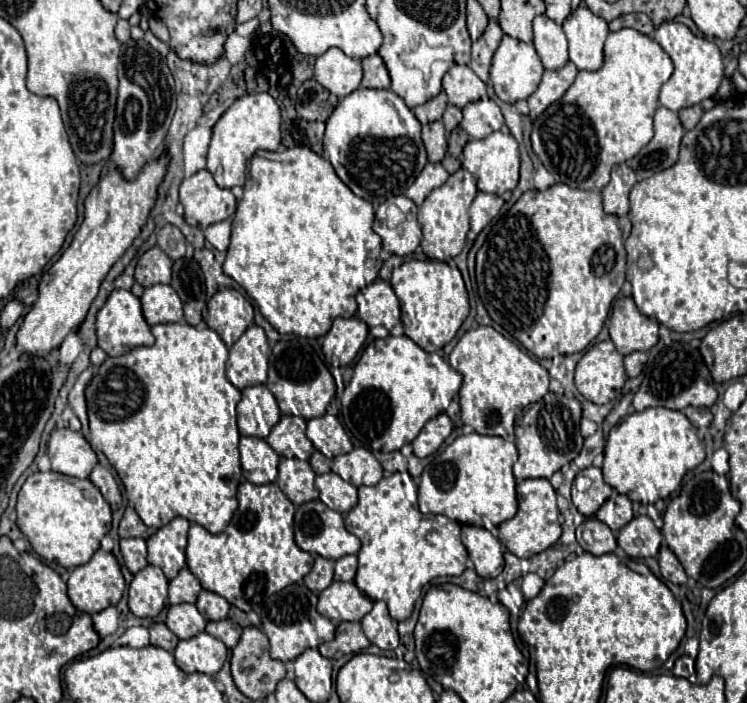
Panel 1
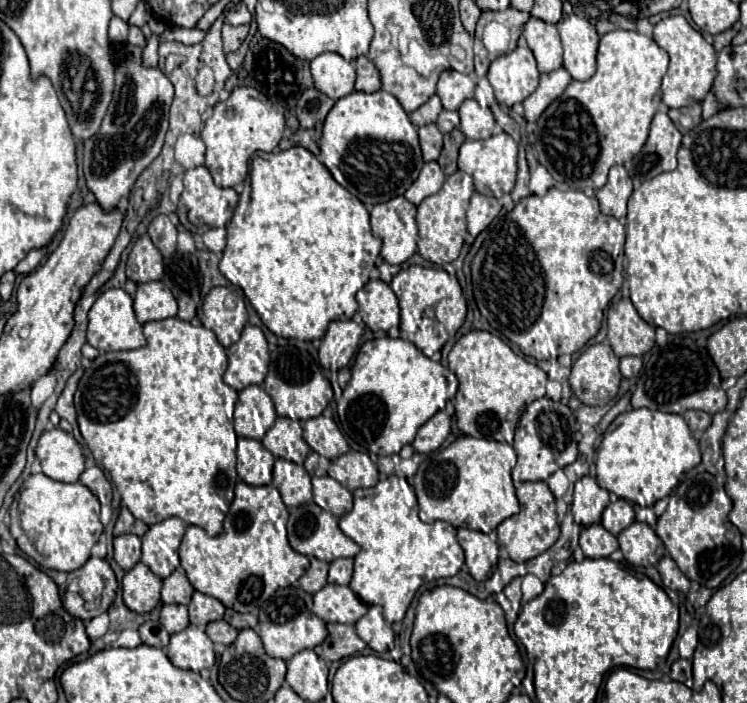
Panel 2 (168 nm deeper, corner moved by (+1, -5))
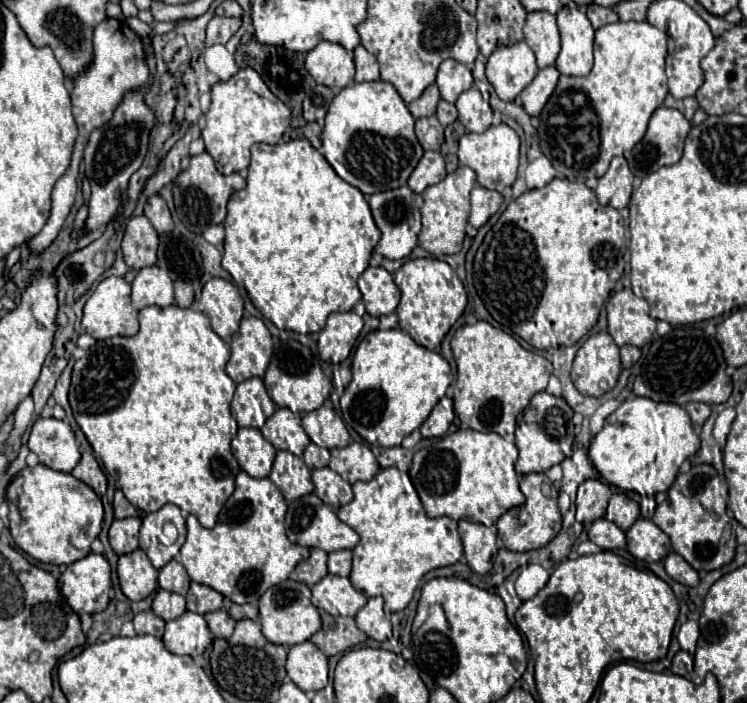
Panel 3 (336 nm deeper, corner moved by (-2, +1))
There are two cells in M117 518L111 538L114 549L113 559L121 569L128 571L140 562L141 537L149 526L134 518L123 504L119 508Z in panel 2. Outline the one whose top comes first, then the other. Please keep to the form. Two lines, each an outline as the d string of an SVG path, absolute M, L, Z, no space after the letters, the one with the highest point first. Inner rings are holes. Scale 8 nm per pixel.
M121 505L119 508L118 519L116 520L116 524L114 524L112 537L120 536L121 534L136 534L136 536L142 537L142 535L147 532L148 525L131 514L130 511L125 507L125 505Z
M121 534L111 538L113 545L113 559L116 560L118 566L125 570L131 570L135 564L140 562L141 551L141 537L136 534Z

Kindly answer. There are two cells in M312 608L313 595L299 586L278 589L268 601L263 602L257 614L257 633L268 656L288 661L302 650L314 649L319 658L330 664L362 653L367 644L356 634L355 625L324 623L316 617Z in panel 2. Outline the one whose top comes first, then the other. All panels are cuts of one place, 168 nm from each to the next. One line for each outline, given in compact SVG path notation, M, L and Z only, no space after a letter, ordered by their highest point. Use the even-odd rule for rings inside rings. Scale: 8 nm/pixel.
M299 586L278 589L268 601L263 602L257 614L257 633L262 639L268 656L288 661L294 654L313 649L324 642L328 636L327 623L317 618L312 608L313 595L308 594Z
M327 623L328 636L314 652L327 664L362 653L367 644L356 634L355 625Z

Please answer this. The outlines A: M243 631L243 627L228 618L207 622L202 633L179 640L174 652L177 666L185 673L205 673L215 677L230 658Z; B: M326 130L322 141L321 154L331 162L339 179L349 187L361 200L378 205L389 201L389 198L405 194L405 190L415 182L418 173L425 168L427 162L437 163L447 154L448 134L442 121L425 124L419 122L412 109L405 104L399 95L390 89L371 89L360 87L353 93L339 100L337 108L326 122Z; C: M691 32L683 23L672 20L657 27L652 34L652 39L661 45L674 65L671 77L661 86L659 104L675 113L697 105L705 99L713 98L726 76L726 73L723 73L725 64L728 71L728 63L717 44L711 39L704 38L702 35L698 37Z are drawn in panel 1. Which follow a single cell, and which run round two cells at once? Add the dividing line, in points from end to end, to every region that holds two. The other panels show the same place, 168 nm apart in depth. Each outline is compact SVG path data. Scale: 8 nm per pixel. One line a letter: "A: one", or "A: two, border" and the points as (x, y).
A: two, border (204, 631), (216, 636), (230, 651)
B: two, border (422, 126), (421, 139), (428, 161)
C: one

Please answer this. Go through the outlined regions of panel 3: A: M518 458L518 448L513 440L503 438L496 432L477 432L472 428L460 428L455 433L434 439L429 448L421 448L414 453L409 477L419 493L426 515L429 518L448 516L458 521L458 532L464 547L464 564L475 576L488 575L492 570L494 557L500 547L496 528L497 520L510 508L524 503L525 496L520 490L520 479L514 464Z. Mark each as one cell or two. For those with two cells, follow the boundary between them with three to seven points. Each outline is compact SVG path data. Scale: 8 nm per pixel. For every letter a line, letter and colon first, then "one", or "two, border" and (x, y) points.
A: two, border (458, 521), (461, 518), (465, 518), (485, 525), (495, 525)

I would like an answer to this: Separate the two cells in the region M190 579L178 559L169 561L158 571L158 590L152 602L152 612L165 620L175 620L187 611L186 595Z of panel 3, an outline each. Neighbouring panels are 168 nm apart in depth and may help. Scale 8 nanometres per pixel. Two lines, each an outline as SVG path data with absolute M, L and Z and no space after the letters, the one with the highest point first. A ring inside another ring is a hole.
M177 558L169 561L158 571L158 589L186 596L189 587L190 579L187 570Z
M158 589L152 602L152 612L165 620L175 620L187 611L186 596Z

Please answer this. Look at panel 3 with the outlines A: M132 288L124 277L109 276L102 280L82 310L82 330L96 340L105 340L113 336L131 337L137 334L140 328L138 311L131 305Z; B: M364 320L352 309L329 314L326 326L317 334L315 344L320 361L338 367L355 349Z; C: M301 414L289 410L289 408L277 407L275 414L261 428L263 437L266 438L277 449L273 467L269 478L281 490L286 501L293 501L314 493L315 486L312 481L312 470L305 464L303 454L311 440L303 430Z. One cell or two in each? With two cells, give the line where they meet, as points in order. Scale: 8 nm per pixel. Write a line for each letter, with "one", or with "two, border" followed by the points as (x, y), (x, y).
A: one
B: one
C: two, border (277, 450), (286, 449), (301, 457)

